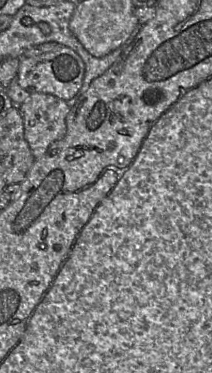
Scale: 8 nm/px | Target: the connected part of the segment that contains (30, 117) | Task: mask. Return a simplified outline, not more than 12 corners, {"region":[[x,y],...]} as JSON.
{"region":[[30,93],[18,106],[37,158],[66,134],[67,102]]}

